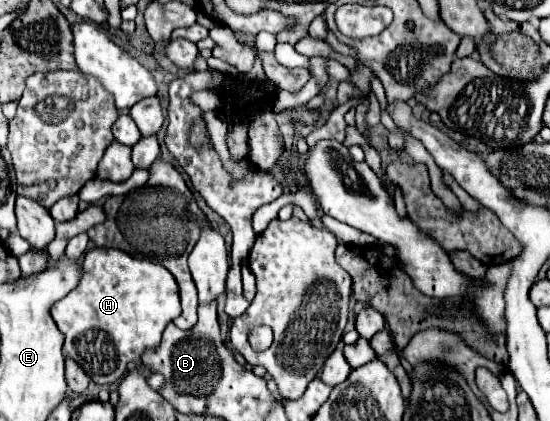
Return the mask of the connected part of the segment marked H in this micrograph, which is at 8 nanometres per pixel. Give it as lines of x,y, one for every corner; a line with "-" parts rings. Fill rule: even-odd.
113,248
89,250
83,258
83,278
79,286
71,290
65,298
55,302
51,308
51,316
55,324
65,334
65,344
63,344
65,356
71,356
77,364
81,364
81,368
97,384
119,382
127,372
127,364
139,360
145,348
157,346
163,328
179,314
181,314
179,288
171,272
155,262
137,260

